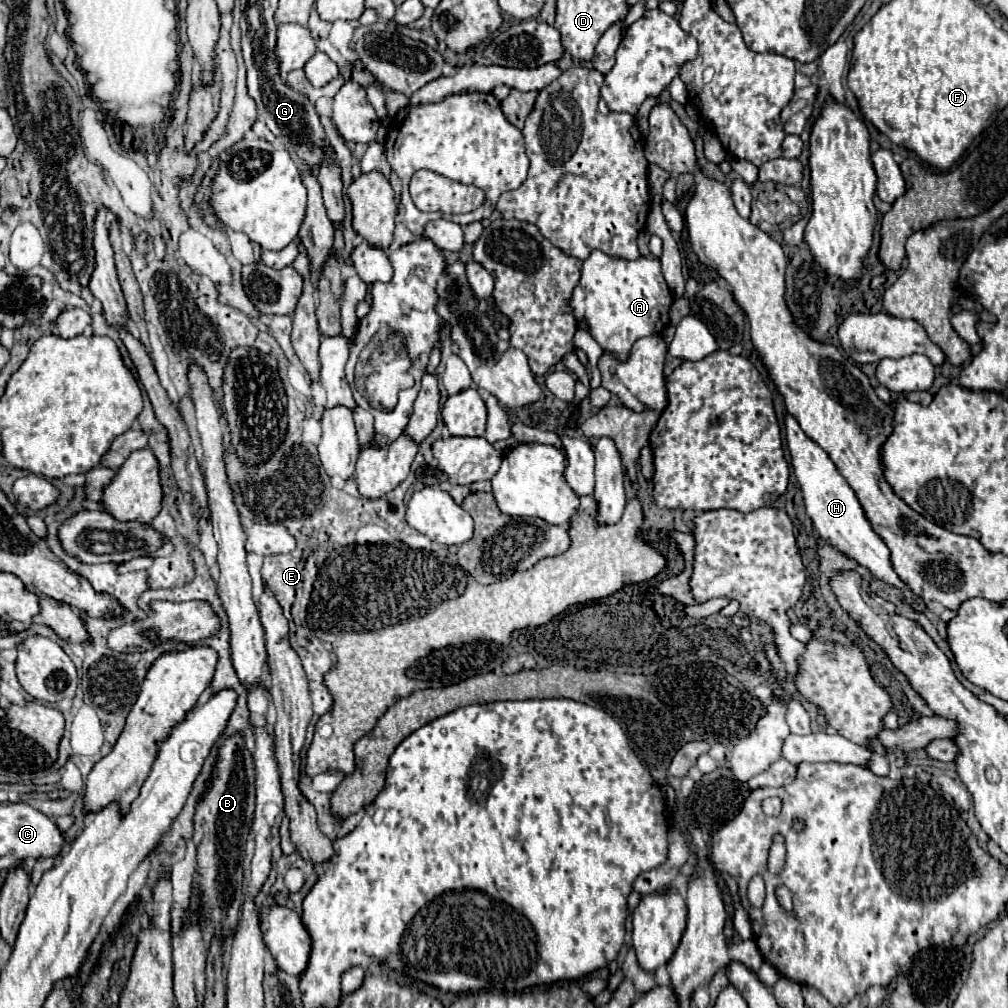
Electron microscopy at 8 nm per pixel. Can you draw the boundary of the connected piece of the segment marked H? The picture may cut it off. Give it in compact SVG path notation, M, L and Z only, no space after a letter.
M786 413L784 417L784 427L786 427L786 443L790 443L790 457L792 457L792 467L794 467L794 475L796 481L802 489L804 495L804 505L806 505L806 513L810 515L816 533L822 539L832 541L832 545L836 549L840 549L842 553L846 553L848 557L856 559L860 565L868 567L872 571L874 577L892 583L898 589L904 589L904 595L908 599L908 603L918 609L924 611L924 605L920 603L920 599L906 587L906 583L896 575L896 571L892 569L890 563L890 551L888 547L882 543L882 539L874 533L874 529L870 527L862 505L856 497L856 493L852 491L852 487L846 483L846 479L838 473L836 465L832 463L832 459L828 457L828 453L814 443L798 425L798 421Z

